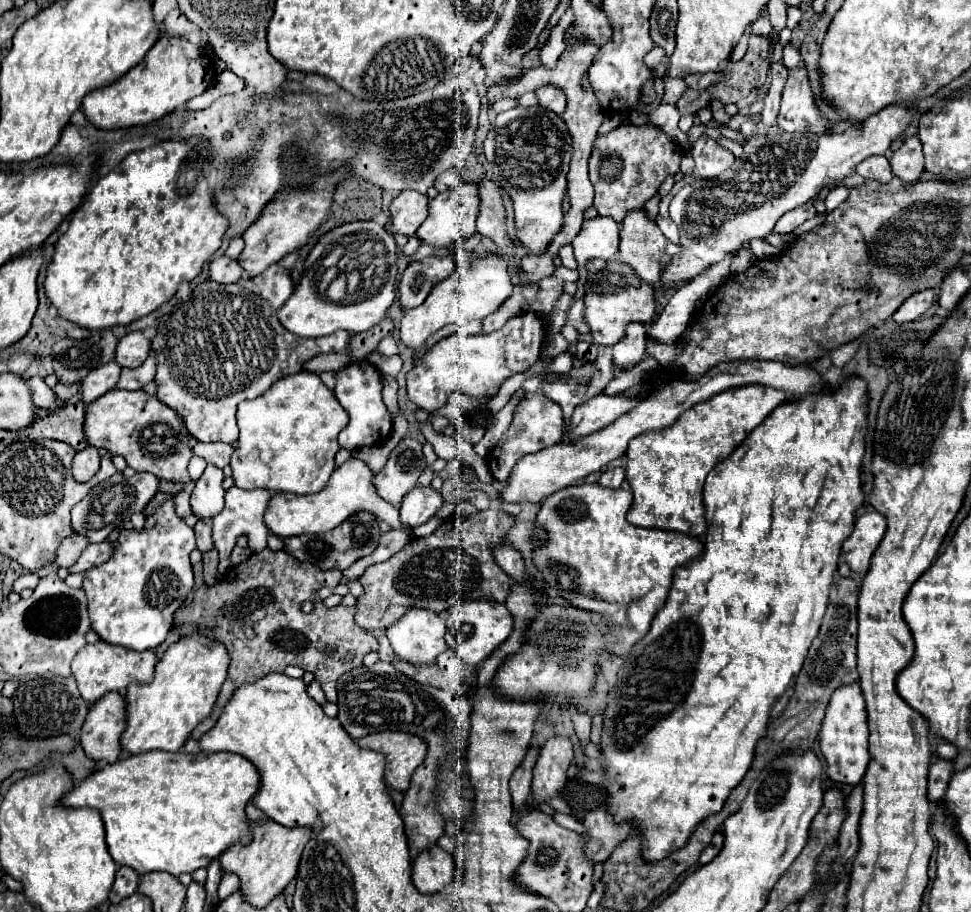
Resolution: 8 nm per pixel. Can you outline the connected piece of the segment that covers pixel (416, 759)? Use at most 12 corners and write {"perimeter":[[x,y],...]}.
{"perimeter":[[375,732],[359,746],[385,756],[387,786],[405,792],[427,756],[427,742]]}

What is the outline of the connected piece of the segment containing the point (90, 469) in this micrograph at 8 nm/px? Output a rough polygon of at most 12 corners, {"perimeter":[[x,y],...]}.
{"perimeter":[[93,446],[73,458],[77,482],[91,480],[99,470],[101,454]]}

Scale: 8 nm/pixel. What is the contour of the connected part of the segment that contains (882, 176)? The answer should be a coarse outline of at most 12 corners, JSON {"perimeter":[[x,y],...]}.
{"perimeter":[[887,156],[865,158],[857,174],[865,180],[891,182]]}

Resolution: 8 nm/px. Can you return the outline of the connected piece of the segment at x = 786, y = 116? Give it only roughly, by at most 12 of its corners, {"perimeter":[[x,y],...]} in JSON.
{"perimeter":[[789,42],[777,128],[827,134],[801,50]]}

